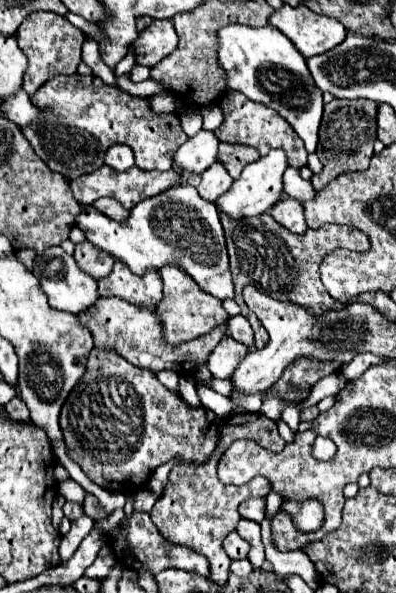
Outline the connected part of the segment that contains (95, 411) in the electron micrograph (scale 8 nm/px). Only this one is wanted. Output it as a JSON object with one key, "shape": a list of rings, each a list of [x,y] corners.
{"shape":[[[93,349],[89,353],[83,379],[79,379],[79,383],[73,387],[59,415],[59,427],[63,431],[69,457],[81,465],[81,469],[93,483],[107,491],[119,491],[123,495],[139,493],[149,481],[151,473],[171,459],[189,463],[207,461],[217,445],[217,427],[221,423],[223,419],[219,419],[203,406],[199,409],[187,407],[181,397],[167,391],[167,387],[159,383],[153,371],[135,367],[115,351],[99,349]]]}

